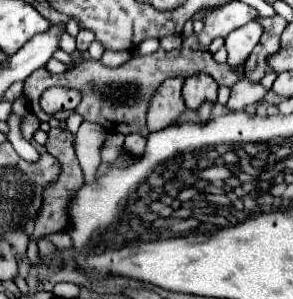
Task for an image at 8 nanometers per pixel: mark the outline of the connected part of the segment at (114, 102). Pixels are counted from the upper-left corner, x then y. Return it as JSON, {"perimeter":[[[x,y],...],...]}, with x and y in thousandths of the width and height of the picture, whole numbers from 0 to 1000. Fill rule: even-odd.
{"perimeter":[[[604,161],[604,167],[536,167],[509,187],[454,187],[433,214],[406,227],[372,227],[352,221],[338,201],[283,201],[270,221],[249,234],[208,247],[208,254],[174,254],[160,227],[119,234],[92,268],[85,268],[85,314],[106,334],[106,368],[126,381],[140,408],[167,408],[167,381],[154,381],[133,355],[140,314],[174,294],[174,288],[229,288],[229,294],[263,294],[283,308],[283,334],[263,355],[263,375],[290,395],[311,401],[338,421],[352,421],[365,441],[468,441],[481,455],[502,455],[509,435],[495,421],[495,381],[502,381],[502,348],[529,308],[529,294],[584,254],[659,254],[700,241],[734,261],[747,288],[788,288],[809,268],[809,241],[788,234],[775,214],[741,214],[713,174],[693,167],[659,167],[659,161]]]}

